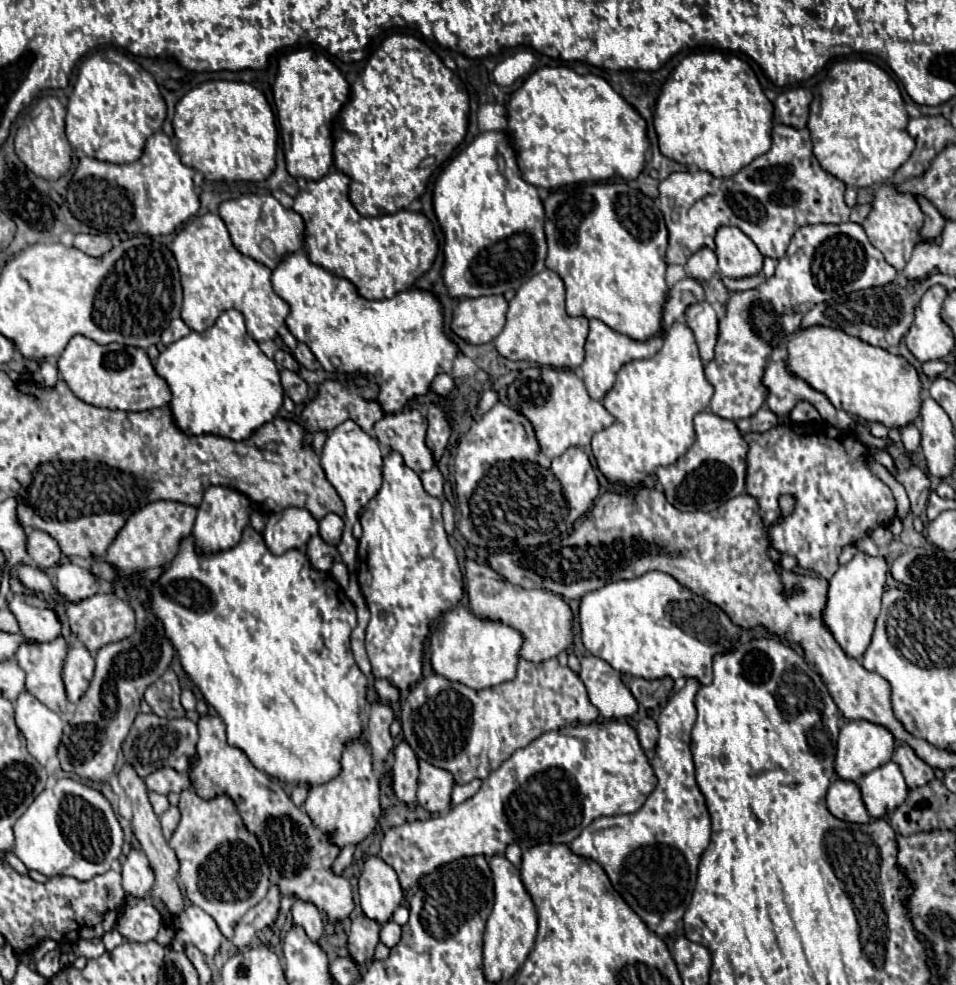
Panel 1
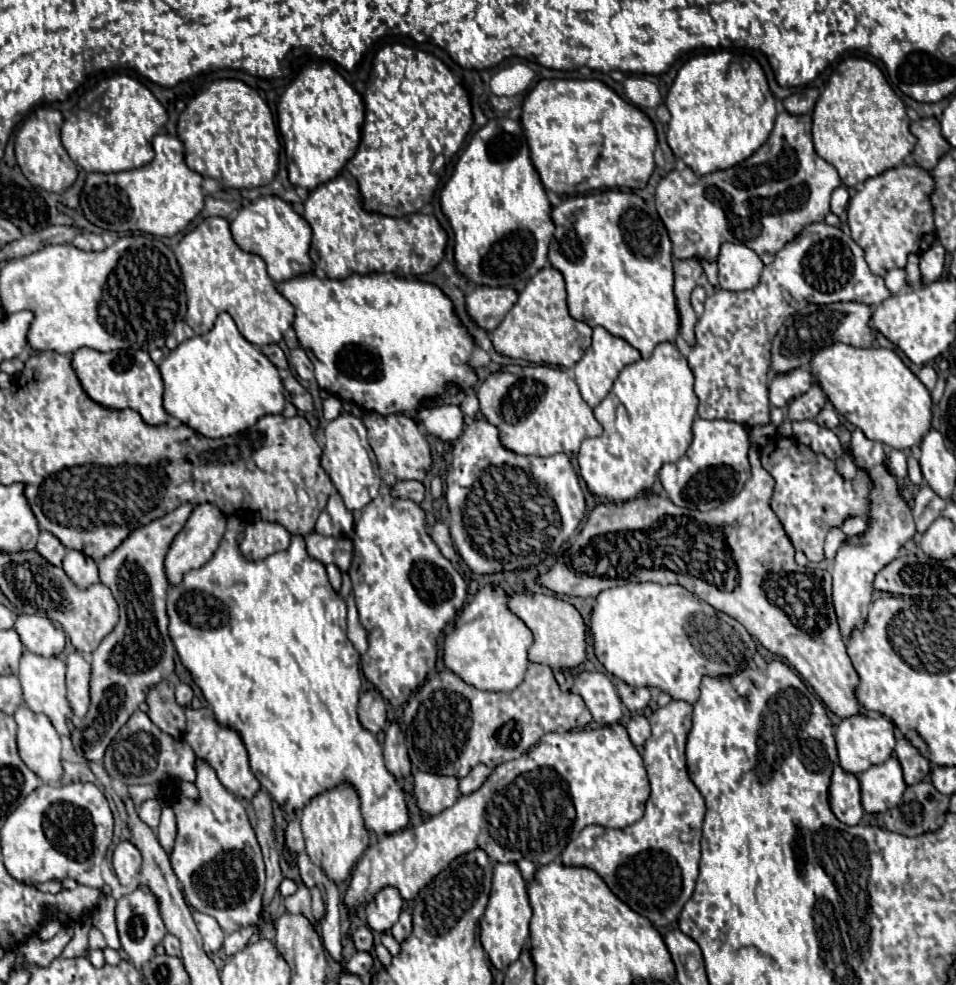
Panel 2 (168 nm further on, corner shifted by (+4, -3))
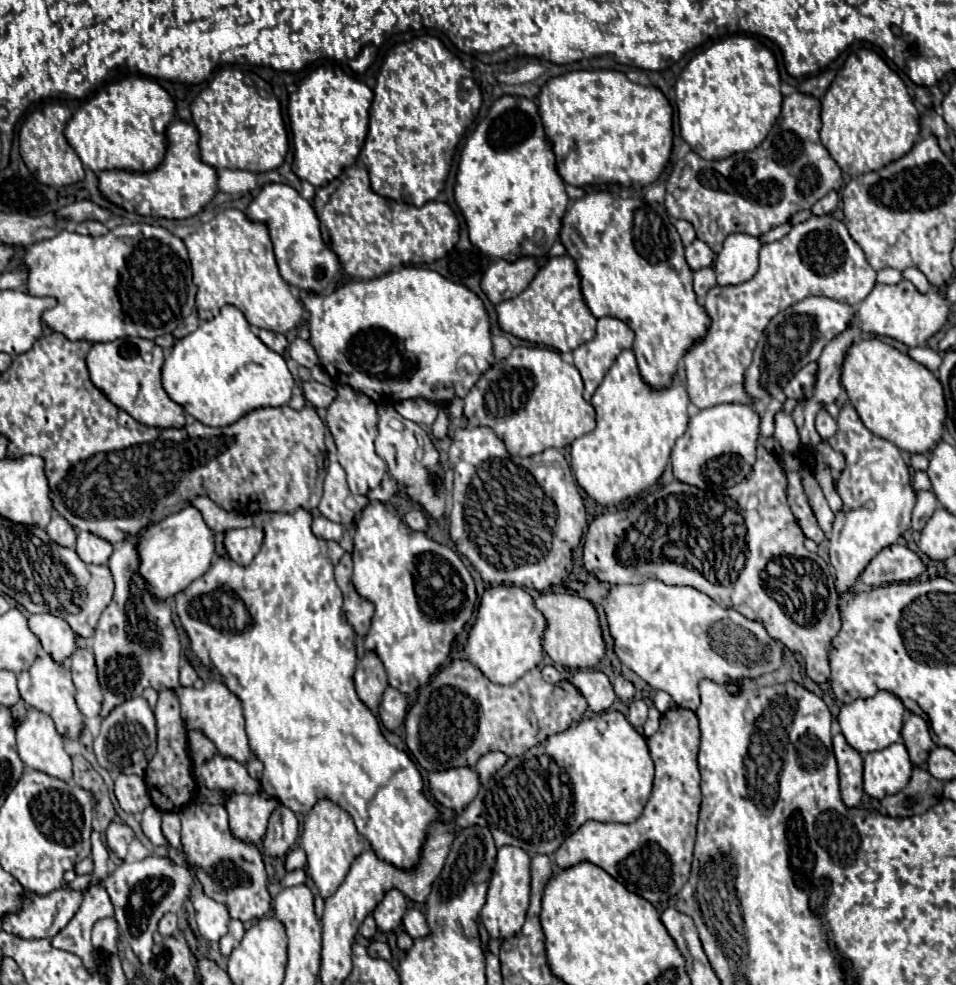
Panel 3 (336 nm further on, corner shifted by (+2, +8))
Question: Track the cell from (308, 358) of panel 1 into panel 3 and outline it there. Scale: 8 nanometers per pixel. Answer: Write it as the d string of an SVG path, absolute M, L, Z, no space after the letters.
M294 338L290 342L290 356L300 364L300 366L306 366L306 368L314 368L318 364L318 354L316 350L310 346L310 342L306 340L300 340L300 338Z

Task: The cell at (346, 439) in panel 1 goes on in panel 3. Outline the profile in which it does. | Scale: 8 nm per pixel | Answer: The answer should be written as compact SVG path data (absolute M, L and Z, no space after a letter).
M336 386L338 396L334 398L334 402L328 408L328 416L326 416L326 424L334 436L336 442L336 456L340 466L346 472L348 478L348 486L352 490L352 494L368 494L372 488L376 488L382 480L382 476L386 474L386 462L374 452L374 438L376 438L376 422L378 422L378 414L376 414L376 404L352 390L350 386Z

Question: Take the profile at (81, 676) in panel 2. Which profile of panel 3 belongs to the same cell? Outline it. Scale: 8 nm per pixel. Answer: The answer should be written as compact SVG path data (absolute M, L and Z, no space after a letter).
M76 648L70 656L72 666L72 680L76 686L76 704L80 712L88 718L94 718L100 714L102 704L102 690L96 678L96 666L94 666L94 654L86 648Z

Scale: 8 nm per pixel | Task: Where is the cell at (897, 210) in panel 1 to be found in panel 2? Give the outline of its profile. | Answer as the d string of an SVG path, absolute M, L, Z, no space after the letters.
M914 163L870 177L864 187L850 197L848 227L852 239L862 247L866 263L874 275L884 277L890 269L902 269L910 253L922 255L934 241L934 207L930 195L934 193L934 179L928 171Z

